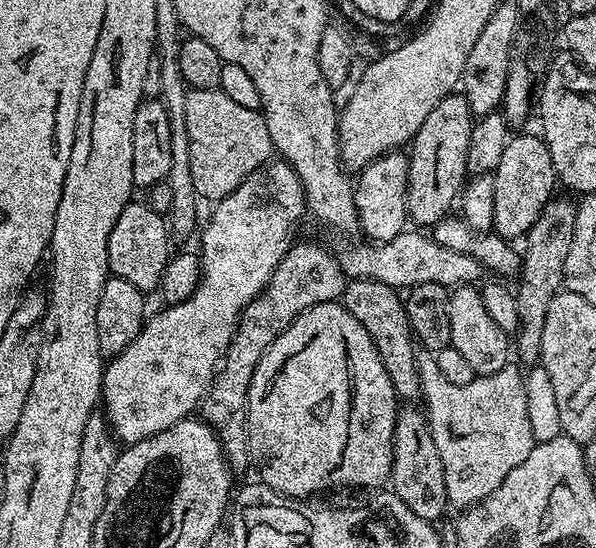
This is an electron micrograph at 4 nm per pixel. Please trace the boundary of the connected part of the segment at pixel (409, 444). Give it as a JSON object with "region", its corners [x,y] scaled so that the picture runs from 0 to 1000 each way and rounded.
{"region":[[[681,739],[669,748],[661,785],[661,832],[658,834],[658,856],[651,876],[653,887],[663,903],[678,914],[678,922],[691,931],[708,949],[733,953],[735,943],[750,931],[750,894],[745,883],[745,849],[738,849],[738,827],[732,827],[732,805],[725,805],[721,774],[715,770],[715,759],[695,739]]]}

